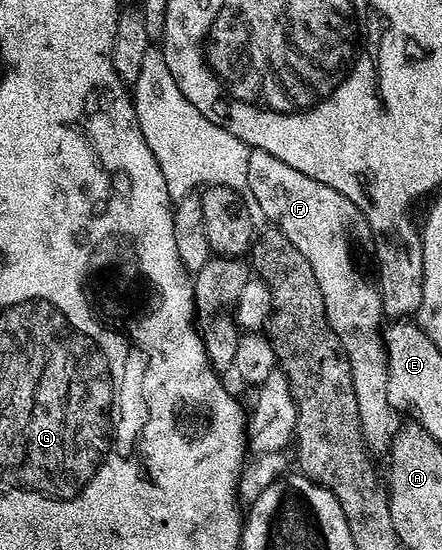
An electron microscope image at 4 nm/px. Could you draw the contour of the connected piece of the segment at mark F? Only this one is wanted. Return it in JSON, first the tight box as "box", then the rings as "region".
{"box":[247,149,395,456],"region":[[[250,149],[247,160],[247,190],[253,193],[257,206],[270,218],[272,225],[303,252],[307,264],[311,264],[311,272],[315,272],[315,280],[319,284],[319,292],[323,292],[323,308],[327,308],[327,320],[331,328],[339,336],[345,349],[347,360],[351,364],[351,380],[355,388],[355,396],[359,404],[361,431],[370,451],[377,456],[388,455],[389,447],[395,437],[393,415],[395,409],[388,399],[389,356],[386,341],[383,337],[383,319],[385,309],[381,303],[381,292],[376,281],[365,279],[363,271],[357,267],[353,259],[353,242],[349,239],[349,214],[345,197],[335,188],[327,188],[327,184],[319,184],[319,180],[311,180],[311,176],[303,176],[303,172],[295,172],[289,164],[283,164],[275,156],[262,150]]]}

